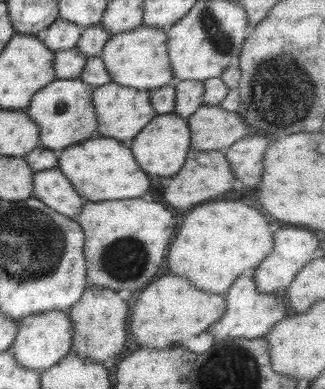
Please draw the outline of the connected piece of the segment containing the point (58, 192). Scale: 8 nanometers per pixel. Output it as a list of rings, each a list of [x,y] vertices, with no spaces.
[[[57,167],[35,172],[32,197],[72,219],[79,215],[83,205],[88,202]]]

